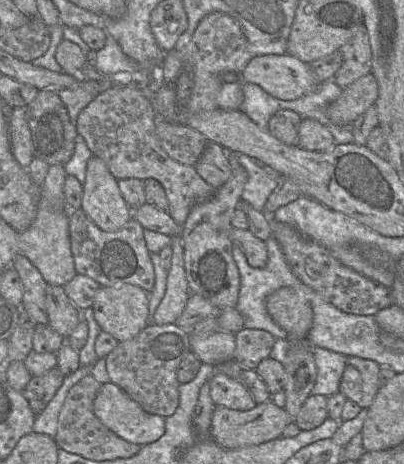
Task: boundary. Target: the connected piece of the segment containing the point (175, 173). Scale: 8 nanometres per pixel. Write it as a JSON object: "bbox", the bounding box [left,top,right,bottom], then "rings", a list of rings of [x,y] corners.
{"bbox":[77,85,217,226],"rings":[[[115,85],[100,92],[80,112],[77,118],[77,133],[84,139],[92,155],[101,159],[117,180],[127,178],[135,178],[141,181],[149,178],[157,180],[166,192],[168,213],[181,226],[194,206],[211,199],[217,191],[216,188],[205,182],[195,167],[173,160],[162,148],[156,133],[156,112],[151,97],[140,86]]]}

